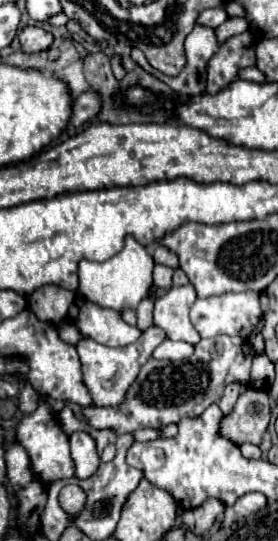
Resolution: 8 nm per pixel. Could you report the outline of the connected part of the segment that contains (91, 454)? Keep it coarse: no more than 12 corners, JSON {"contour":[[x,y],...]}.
{"contour":[[88,430],[70,434],[76,476],[90,478],[100,466]]}

